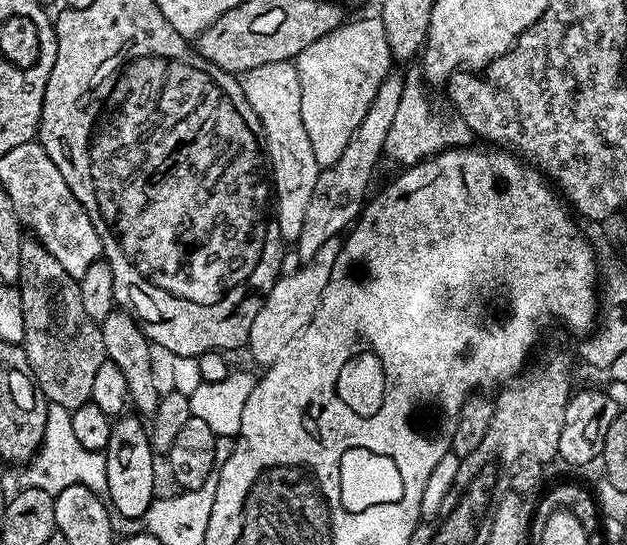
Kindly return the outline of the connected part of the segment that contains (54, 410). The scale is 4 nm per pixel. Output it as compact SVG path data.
M50 404L46 409L46 429L42 447L34 459L21 469L22 488L39 488L51 494L57 494L73 484L88 486L88 490L102 494L106 490L106 458L101 452L84 450L76 434L72 431L71 409Z

